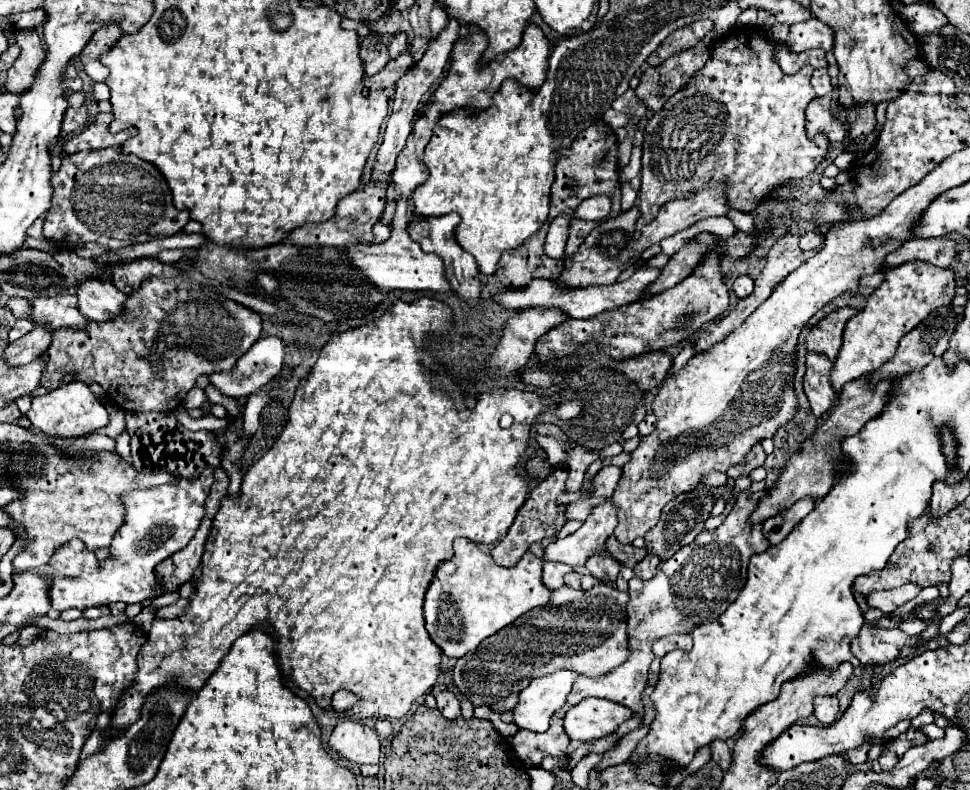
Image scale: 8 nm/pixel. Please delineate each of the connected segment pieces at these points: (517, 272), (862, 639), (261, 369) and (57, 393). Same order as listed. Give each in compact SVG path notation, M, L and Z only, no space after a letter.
M540 228L522 246L506 250L494 272L504 288L526 288L534 278L556 280L564 268L564 260L554 260L544 254L544 238L548 228Z
M864 624L858 636L850 642L850 650L862 662L862 666L866 666L868 662L882 666L886 662L894 662L906 644L918 642L918 636L906 636L902 630L886 630L880 626Z
M276 336L260 338L228 372L210 376L210 384L224 396L246 398L270 382L282 368L284 342Z
M70 382L64 384L36 400L32 400L32 406L28 410L28 420L32 426L48 436L56 438L76 438L76 436L88 436L108 424L108 412L104 404L90 392L86 384Z

